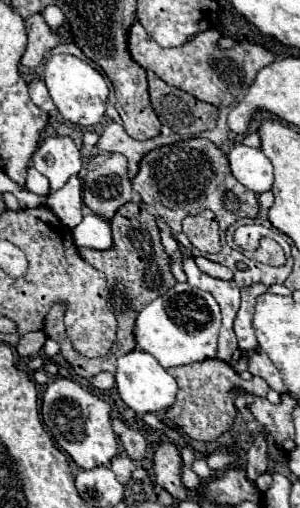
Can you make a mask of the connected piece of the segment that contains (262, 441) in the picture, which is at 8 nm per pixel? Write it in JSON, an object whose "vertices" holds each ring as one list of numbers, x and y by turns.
{"vertices":[[259,435,253,441,251,449,247,451,247,469,245,469,245,473,247,473,249,481,255,483,255,479,265,471,267,471,267,439,265,439,265,435]]}

